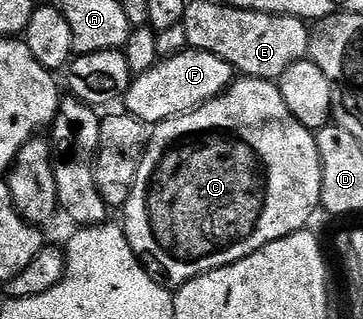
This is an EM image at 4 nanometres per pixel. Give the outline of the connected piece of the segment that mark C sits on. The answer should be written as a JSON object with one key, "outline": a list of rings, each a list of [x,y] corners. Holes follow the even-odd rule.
{"outline":[[[238,77],[233,85],[213,98],[197,110],[189,114],[180,114],[178,118],[168,118],[165,122],[158,122],[152,127],[149,146],[139,166],[137,180],[133,185],[133,195],[129,197],[129,205],[124,207],[125,222],[123,229],[129,237],[131,248],[146,267],[157,265],[173,284],[190,282],[200,274],[211,272],[215,268],[223,268],[251,256],[259,248],[269,242],[279,240],[283,236],[293,234],[297,230],[306,229],[310,225],[309,217],[321,206],[321,189],[323,188],[323,172],[321,171],[321,153],[317,147],[314,131],[308,130],[287,108],[281,95],[280,85],[267,78]],[[145,214],[149,217],[149,226],[153,230],[145,230]]]}

